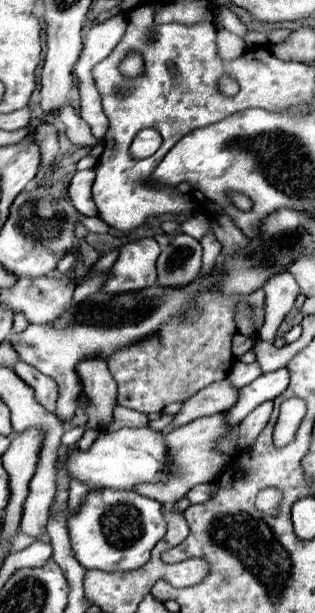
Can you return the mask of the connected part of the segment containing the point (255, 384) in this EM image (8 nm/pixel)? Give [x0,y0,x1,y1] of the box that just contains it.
[228,369,290,423]

